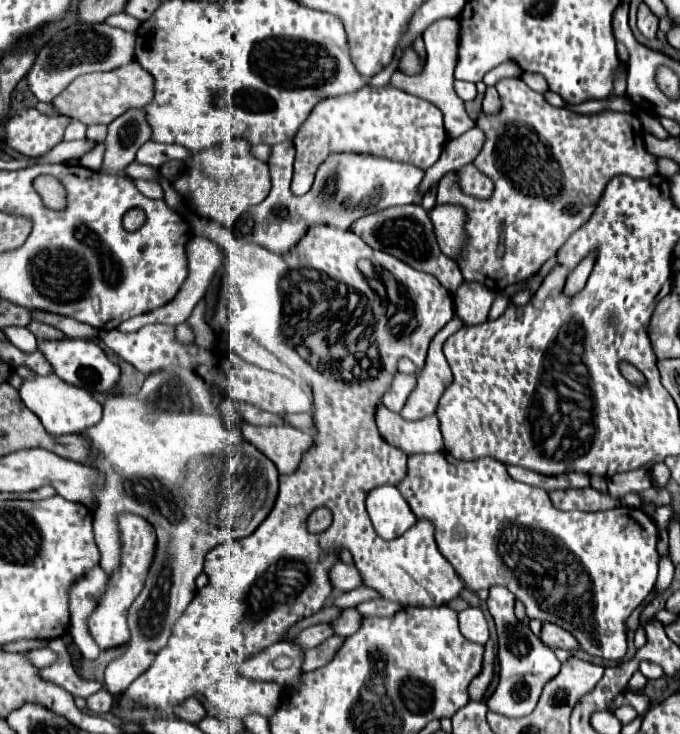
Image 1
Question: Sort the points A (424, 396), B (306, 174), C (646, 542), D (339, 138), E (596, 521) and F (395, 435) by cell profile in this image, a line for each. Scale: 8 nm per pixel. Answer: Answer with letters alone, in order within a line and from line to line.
A
B D
C E
F

